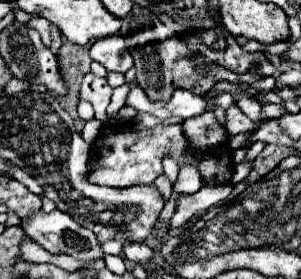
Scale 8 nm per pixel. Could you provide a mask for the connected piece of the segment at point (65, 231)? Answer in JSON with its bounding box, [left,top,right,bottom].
[21,208,103,260]

